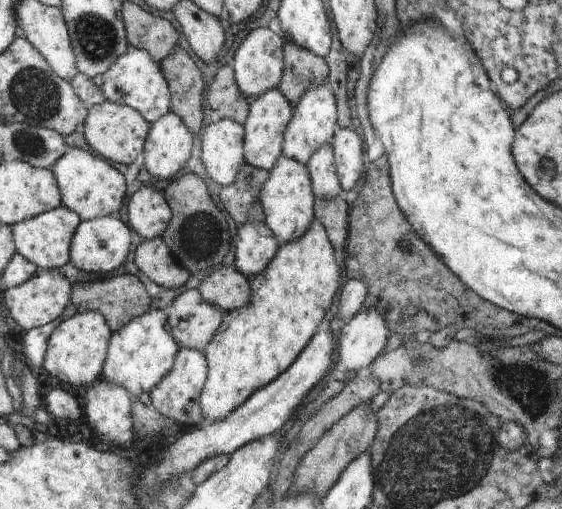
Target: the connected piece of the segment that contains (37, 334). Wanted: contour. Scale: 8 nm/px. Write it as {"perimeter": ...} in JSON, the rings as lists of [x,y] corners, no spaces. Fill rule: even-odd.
{"perimeter":[[[72,305],[66,308],[65,314],[56,321],[44,324],[40,327],[32,328],[30,331],[20,334],[18,337],[17,349],[24,355],[24,361],[34,370],[40,371],[45,360],[49,337],[54,328],[58,326],[64,317],[69,317],[75,313]]]}

